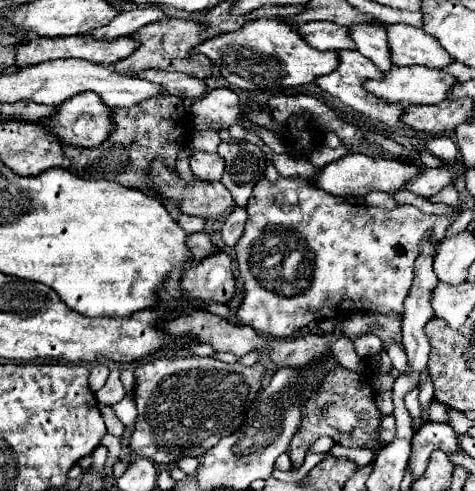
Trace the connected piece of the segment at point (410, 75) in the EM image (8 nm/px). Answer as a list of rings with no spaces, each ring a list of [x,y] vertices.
[[[393,66],[381,80],[365,80],[363,86],[369,94],[389,104],[437,104],[447,98],[447,90],[455,82],[443,70]]]

